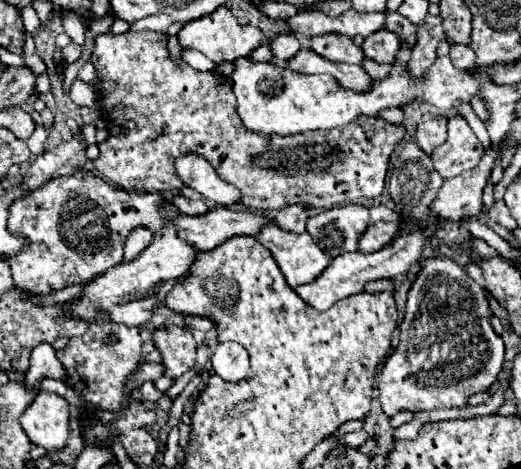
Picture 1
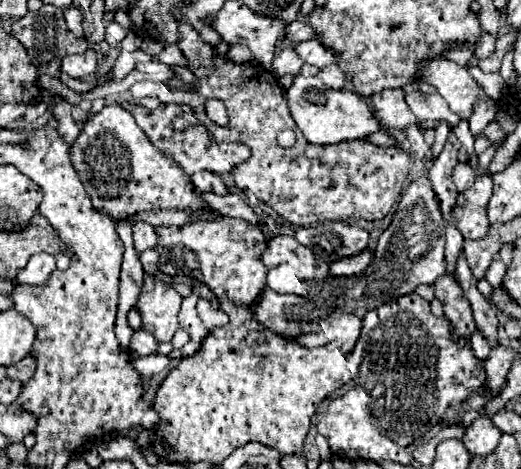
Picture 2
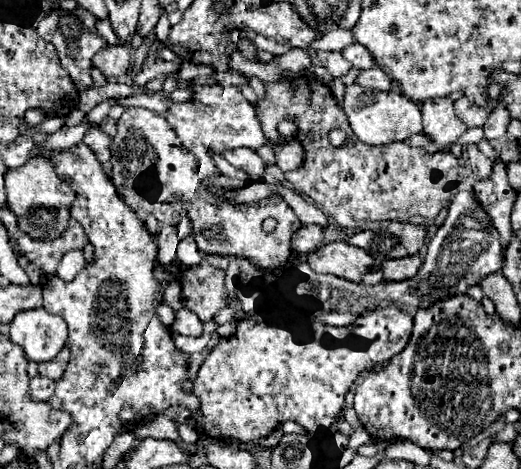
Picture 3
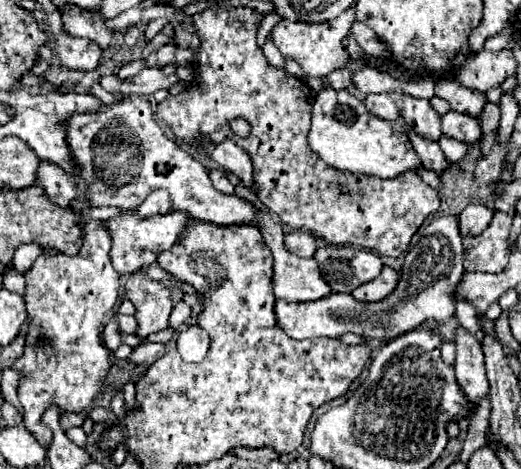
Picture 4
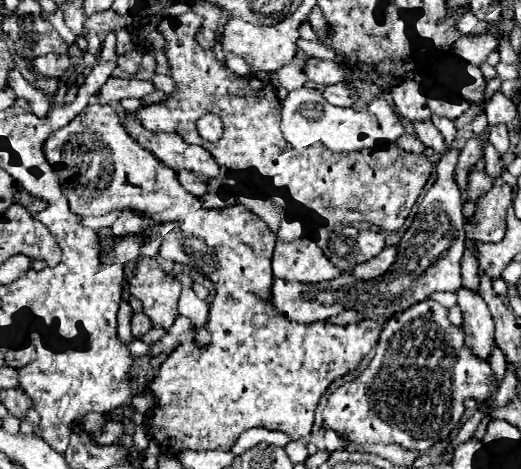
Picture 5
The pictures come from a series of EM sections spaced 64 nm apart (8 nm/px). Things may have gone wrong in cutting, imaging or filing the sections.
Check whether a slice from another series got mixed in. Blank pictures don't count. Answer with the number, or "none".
none

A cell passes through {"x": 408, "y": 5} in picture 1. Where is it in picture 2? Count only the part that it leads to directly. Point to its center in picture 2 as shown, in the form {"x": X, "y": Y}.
{"x": 484, "y": 113}

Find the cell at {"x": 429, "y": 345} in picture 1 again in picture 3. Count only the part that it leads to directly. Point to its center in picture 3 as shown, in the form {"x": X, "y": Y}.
{"x": 463, "y": 369}

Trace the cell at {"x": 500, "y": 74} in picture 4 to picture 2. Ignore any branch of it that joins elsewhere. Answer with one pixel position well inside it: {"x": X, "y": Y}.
{"x": 462, "y": 56}

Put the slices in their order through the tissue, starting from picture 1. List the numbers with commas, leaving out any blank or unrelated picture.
1, 4, 5, 2, 3

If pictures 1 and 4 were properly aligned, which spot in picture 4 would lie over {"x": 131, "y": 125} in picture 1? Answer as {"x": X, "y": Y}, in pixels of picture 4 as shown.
{"x": 202, "y": 87}

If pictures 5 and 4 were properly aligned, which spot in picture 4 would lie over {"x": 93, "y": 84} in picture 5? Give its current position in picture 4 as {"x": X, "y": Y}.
{"x": 130, "y": 73}

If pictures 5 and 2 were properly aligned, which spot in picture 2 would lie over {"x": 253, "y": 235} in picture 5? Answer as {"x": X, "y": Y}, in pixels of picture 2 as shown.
{"x": 249, "y": 252}

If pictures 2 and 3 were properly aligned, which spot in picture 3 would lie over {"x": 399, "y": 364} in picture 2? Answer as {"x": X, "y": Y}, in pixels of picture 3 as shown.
{"x": 450, "y": 366}

